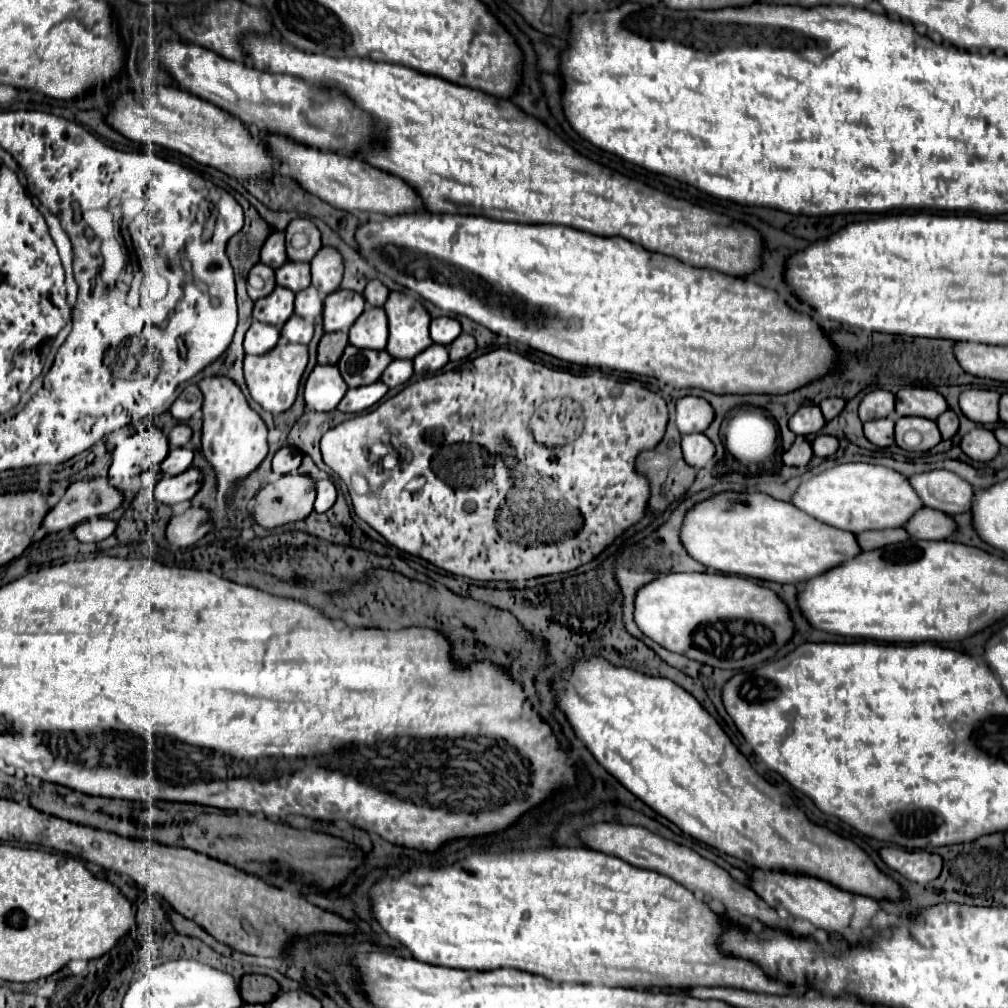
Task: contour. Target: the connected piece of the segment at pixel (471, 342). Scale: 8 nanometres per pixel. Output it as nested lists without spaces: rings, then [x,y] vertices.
[[[461,334],[449,344],[449,358],[451,360],[461,360],[467,358],[475,350],[475,338],[471,334]]]

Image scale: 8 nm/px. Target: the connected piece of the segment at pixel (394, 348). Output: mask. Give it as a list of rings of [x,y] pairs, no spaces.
[[[391,292],[383,308],[389,318],[387,352],[393,358],[411,360],[433,344],[429,336],[431,316],[417,298],[405,292]]]

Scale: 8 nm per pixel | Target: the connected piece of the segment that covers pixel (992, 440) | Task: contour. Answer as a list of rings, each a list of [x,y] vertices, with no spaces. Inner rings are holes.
[[[977,428],[971,430],[969,434],[965,434],[965,438],[961,440],[961,450],[977,462],[989,462],[999,454],[1001,444],[997,442],[993,430],[987,428]]]

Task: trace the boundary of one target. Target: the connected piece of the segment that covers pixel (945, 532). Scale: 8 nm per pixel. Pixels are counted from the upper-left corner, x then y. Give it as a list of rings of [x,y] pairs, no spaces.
[[[923,508],[909,520],[905,530],[913,538],[947,540],[947,538],[951,538],[957,532],[957,522],[949,514],[945,514],[941,510]]]

